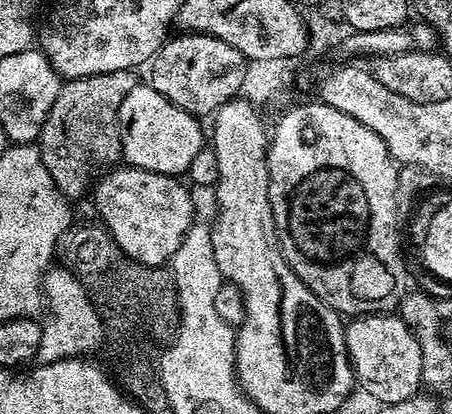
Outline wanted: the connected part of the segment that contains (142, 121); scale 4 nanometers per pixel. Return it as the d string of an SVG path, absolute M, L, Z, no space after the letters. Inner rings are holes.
M138 86L123 98L121 107L121 150L124 159L132 167L158 172L164 176L180 177L188 173L191 158L199 154L203 146L200 123L182 108L169 100L162 100L152 87ZM129 159L129 160L128 160Z

